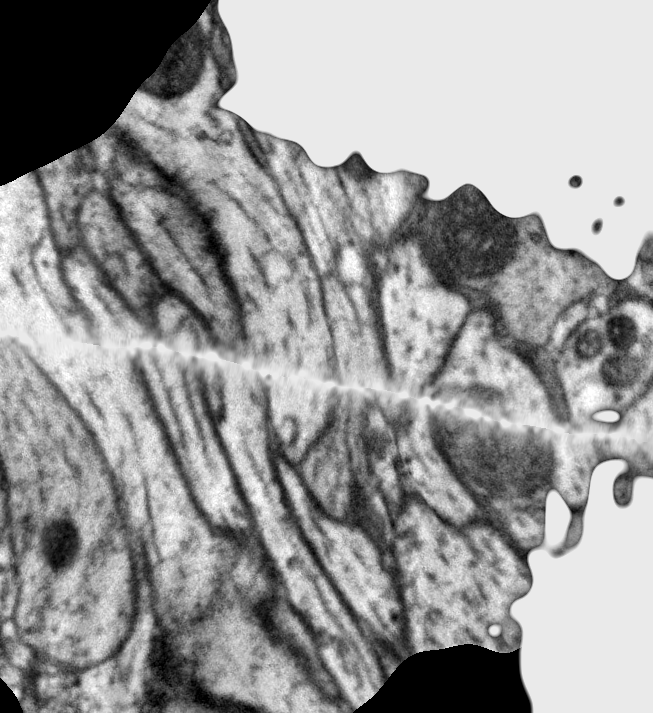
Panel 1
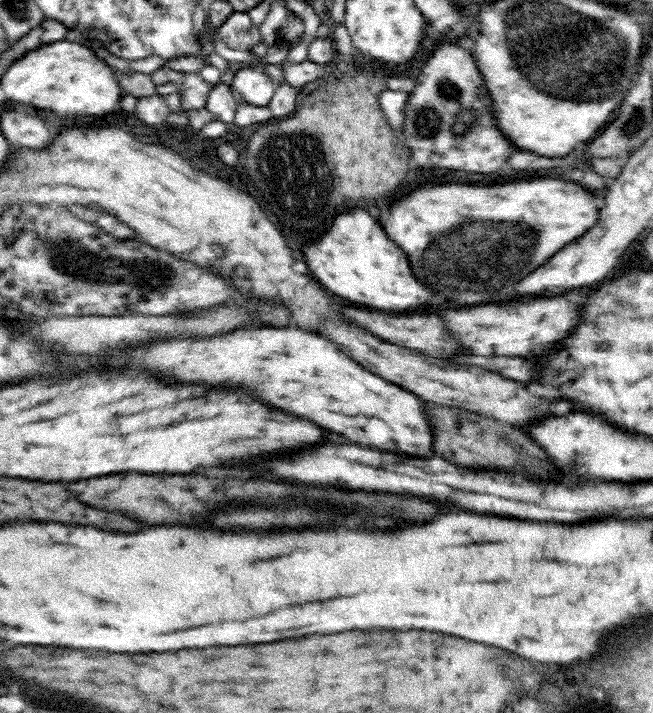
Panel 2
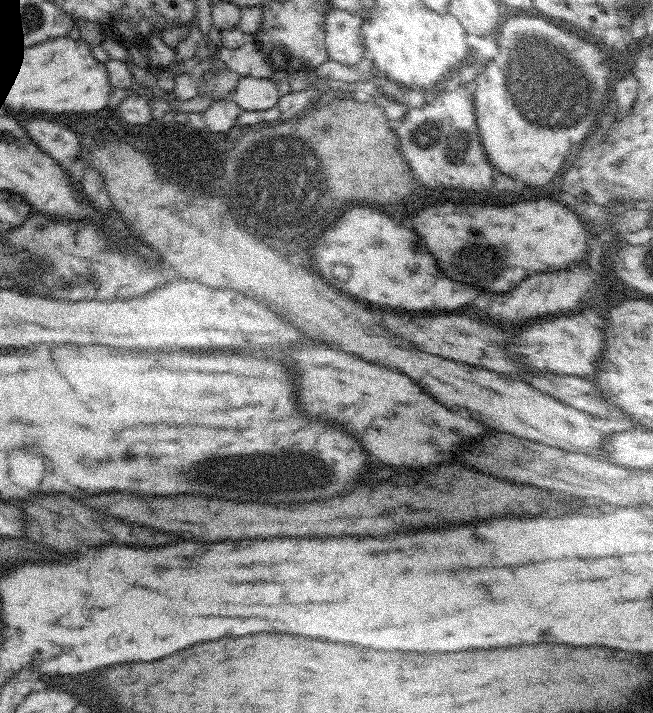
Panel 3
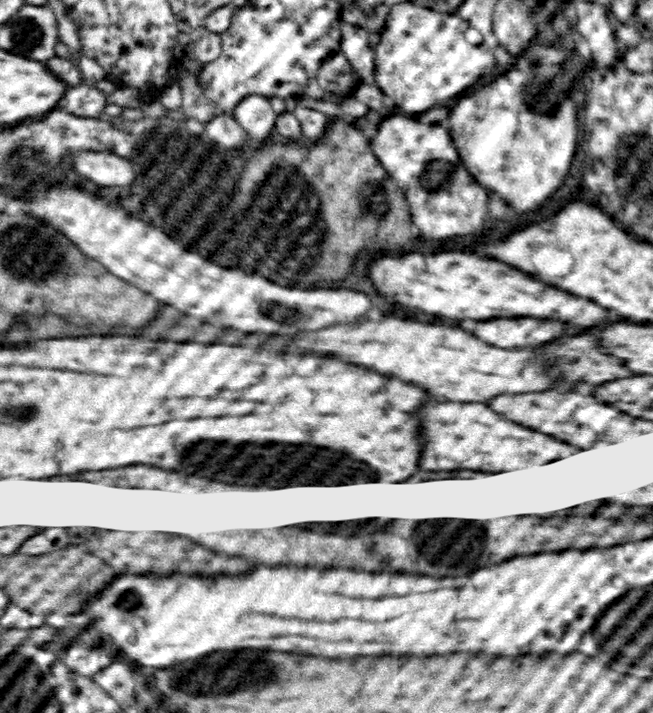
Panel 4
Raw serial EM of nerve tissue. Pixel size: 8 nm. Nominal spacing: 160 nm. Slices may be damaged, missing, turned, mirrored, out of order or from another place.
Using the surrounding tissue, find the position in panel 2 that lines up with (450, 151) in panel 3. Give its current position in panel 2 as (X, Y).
(444, 145)

